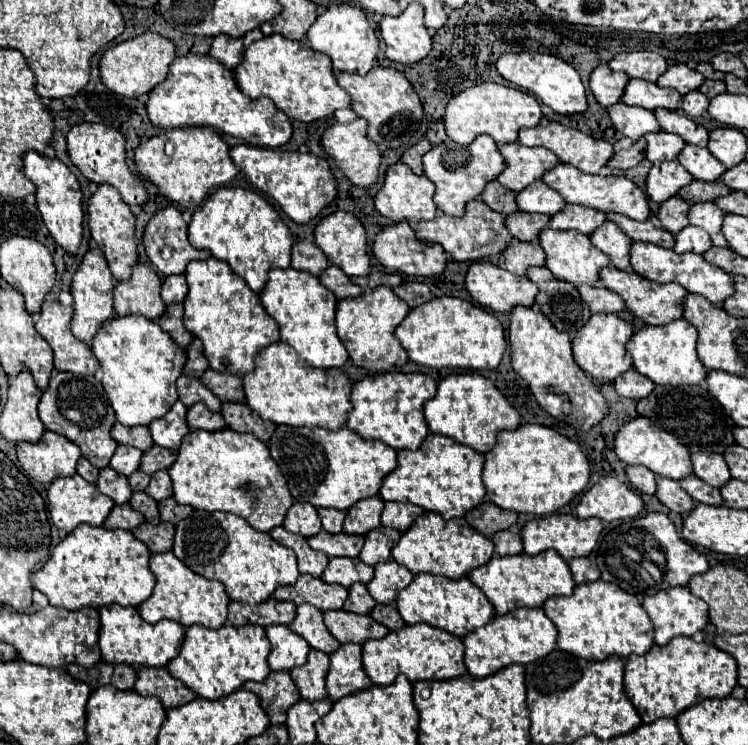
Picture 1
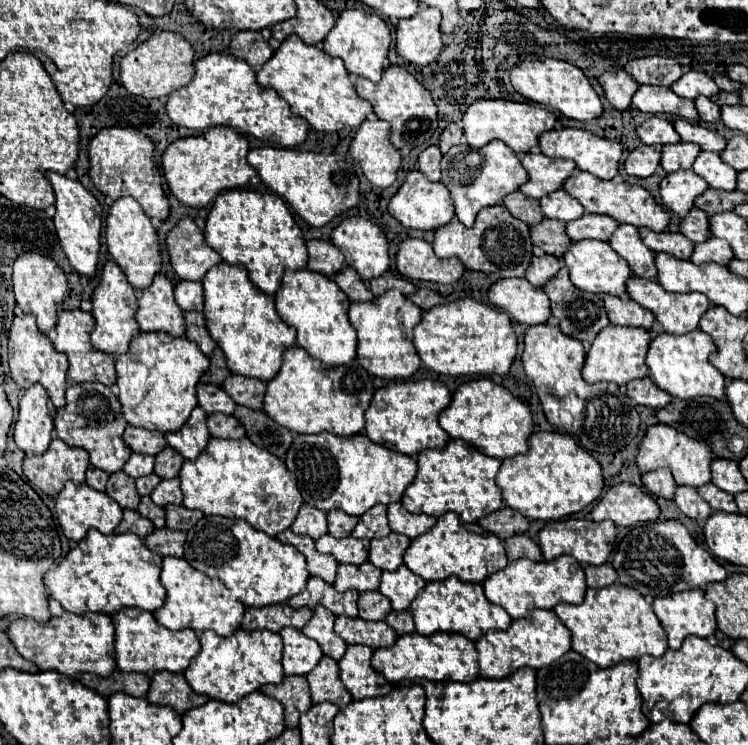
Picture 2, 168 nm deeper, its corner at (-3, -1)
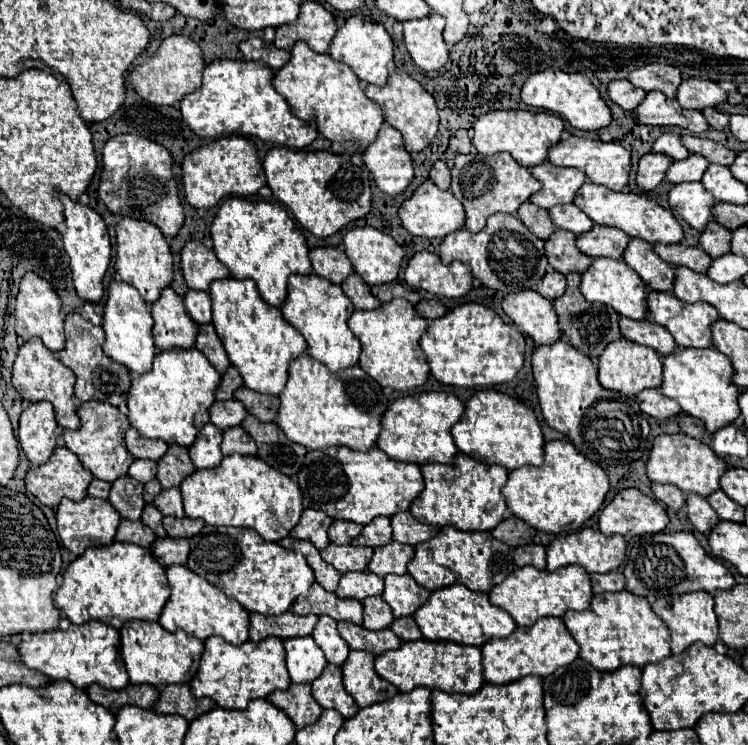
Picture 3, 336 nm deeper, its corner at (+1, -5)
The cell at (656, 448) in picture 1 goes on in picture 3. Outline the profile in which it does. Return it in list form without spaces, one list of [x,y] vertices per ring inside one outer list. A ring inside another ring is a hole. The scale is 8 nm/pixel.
[[[660,434],[652,442],[652,450],[646,462],[646,474],[652,482],[662,482],[662,484],[674,484],[682,492],[694,492],[708,496],[710,492],[718,490],[720,476],[724,474],[726,464],[720,460],[710,446],[706,446],[702,440],[694,440],[686,434]]]

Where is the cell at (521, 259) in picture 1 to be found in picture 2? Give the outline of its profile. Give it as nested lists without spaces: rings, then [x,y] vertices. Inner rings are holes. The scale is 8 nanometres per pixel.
[[[536,256],[526,272],[526,280],[534,286],[544,286],[546,280],[554,278],[558,274],[558,270],[562,268],[562,260],[556,256]]]

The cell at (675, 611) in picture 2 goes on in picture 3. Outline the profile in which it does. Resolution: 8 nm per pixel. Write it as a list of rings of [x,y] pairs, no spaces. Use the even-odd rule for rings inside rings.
[[[690,592],[690,594],[672,594],[666,598],[658,598],[652,604],[652,610],[664,620],[672,636],[672,654],[680,654],[694,642],[704,642],[706,646],[714,646],[718,640],[718,624],[714,614],[714,600],[708,592]]]

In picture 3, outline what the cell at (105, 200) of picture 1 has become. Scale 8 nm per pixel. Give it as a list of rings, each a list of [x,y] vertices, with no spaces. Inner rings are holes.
[[[122,216],[116,224],[116,274],[132,284],[140,296],[152,304],[158,300],[160,290],[172,282],[172,254],[170,246],[164,240],[164,234],[148,220],[136,220]]]

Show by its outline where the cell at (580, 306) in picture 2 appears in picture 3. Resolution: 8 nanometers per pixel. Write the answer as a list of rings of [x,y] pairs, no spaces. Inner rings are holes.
[[[576,272],[566,274],[566,280],[568,280],[566,292],[554,300],[560,330],[574,348],[586,352],[586,356],[590,356],[590,358],[598,358],[602,354],[602,348],[606,348],[606,344],[610,344],[612,340],[618,340],[622,336],[618,330],[618,314],[610,306],[586,302],[582,298],[582,294],[578,292],[580,276]]]

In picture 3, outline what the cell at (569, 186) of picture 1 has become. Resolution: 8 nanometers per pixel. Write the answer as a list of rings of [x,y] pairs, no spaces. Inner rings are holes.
[[[586,182],[586,184],[582,184],[582,188],[576,192],[574,204],[576,204],[584,214],[588,214],[596,224],[620,228],[620,230],[624,230],[628,236],[642,238],[642,240],[646,240],[646,242],[650,242],[650,244],[656,244],[656,242],[676,244],[676,242],[682,242],[682,238],[684,238],[682,228],[680,228],[680,224],[676,222],[676,218],[672,216],[672,212],[666,210],[666,208],[662,208],[658,202],[654,202],[654,200],[642,196],[642,194],[634,194],[634,192],[614,192],[614,190],[608,190],[608,188],[604,188],[604,186]]]

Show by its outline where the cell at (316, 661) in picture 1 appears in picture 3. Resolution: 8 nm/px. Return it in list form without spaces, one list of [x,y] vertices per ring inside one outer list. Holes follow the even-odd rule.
[[[326,664],[324,672],[312,682],[312,696],[322,708],[334,708],[344,718],[350,718],[358,712],[356,702],[344,690],[342,672],[340,672],[338,666]]]

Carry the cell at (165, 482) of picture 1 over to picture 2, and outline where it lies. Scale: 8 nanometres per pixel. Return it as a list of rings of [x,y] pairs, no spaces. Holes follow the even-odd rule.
[[[162,480],[156,490],[150,494],[154,504],[158,506],[168,506],[168,504],[182,504],[182,490],[180,490],[180,480]]]

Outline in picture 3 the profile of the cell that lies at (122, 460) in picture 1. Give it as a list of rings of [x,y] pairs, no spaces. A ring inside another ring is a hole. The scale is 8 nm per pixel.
[[[134,460],[128,468],[128,474],[144,484],[156,476],[156,462],[154,460]]]

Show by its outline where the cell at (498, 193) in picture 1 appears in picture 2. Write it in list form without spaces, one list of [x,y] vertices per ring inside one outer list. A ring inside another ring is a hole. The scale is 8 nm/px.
[[[520,190],[506,196],[504,206],[506,206],[508,212],[512,212],[518,220],[526,222],[528,226],[534,226],[534,224],[542,222],[542,218],[544,218],[544,214],[540,210],[540,202],[536,198],[524,196]]]

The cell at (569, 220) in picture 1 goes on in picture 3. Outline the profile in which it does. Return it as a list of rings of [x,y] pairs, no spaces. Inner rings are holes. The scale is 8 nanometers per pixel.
[[[594,224],[592,230],[576,236],[576,246],[588,256],[622,258],[622,252],[624,252],[628,240],[630,240],[630,236],[626,236],[626,232],[622,232],[618,228]]]

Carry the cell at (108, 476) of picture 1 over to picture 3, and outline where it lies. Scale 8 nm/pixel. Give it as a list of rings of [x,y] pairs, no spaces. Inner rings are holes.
[[[132,476],[118,478],[116,482],[112,482],[112,490],[110,490],[108,500],[122,518],[140,520],[140,514],[142,514],[142,508],[144,508],[142,482],[134,480]]]

